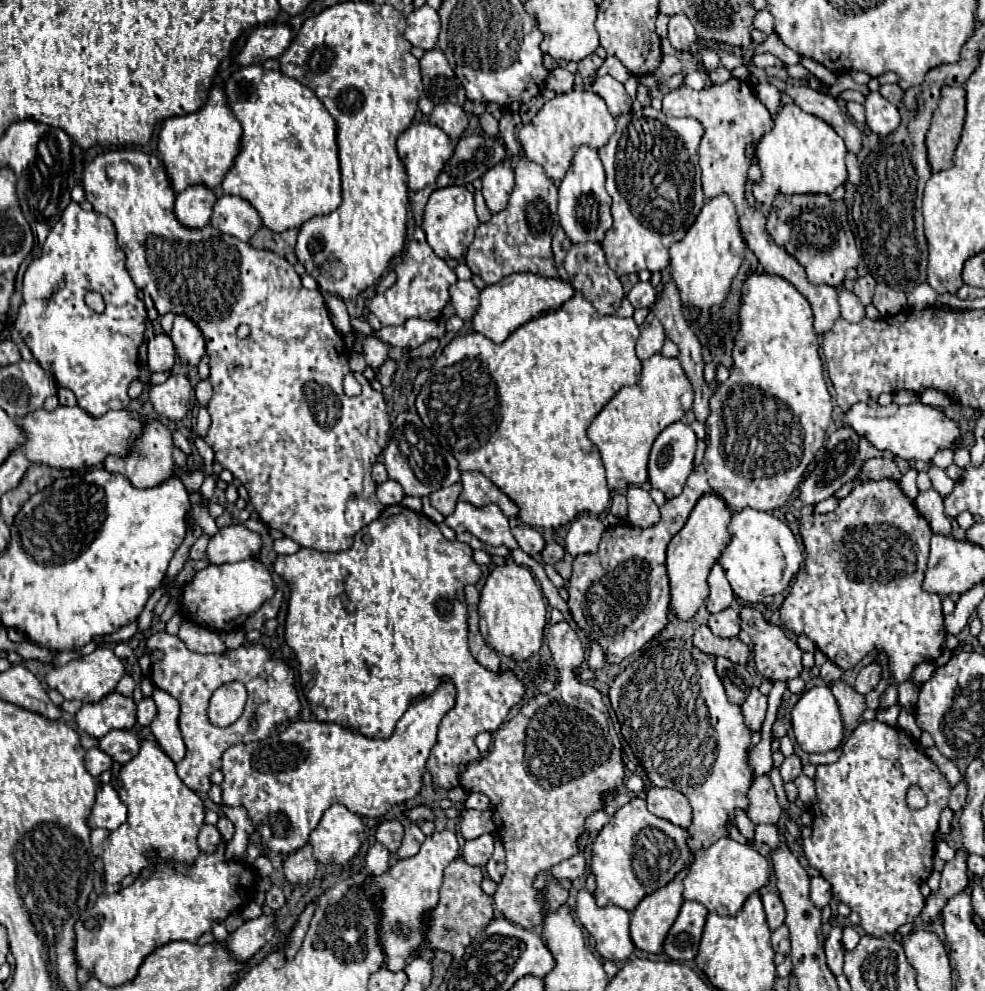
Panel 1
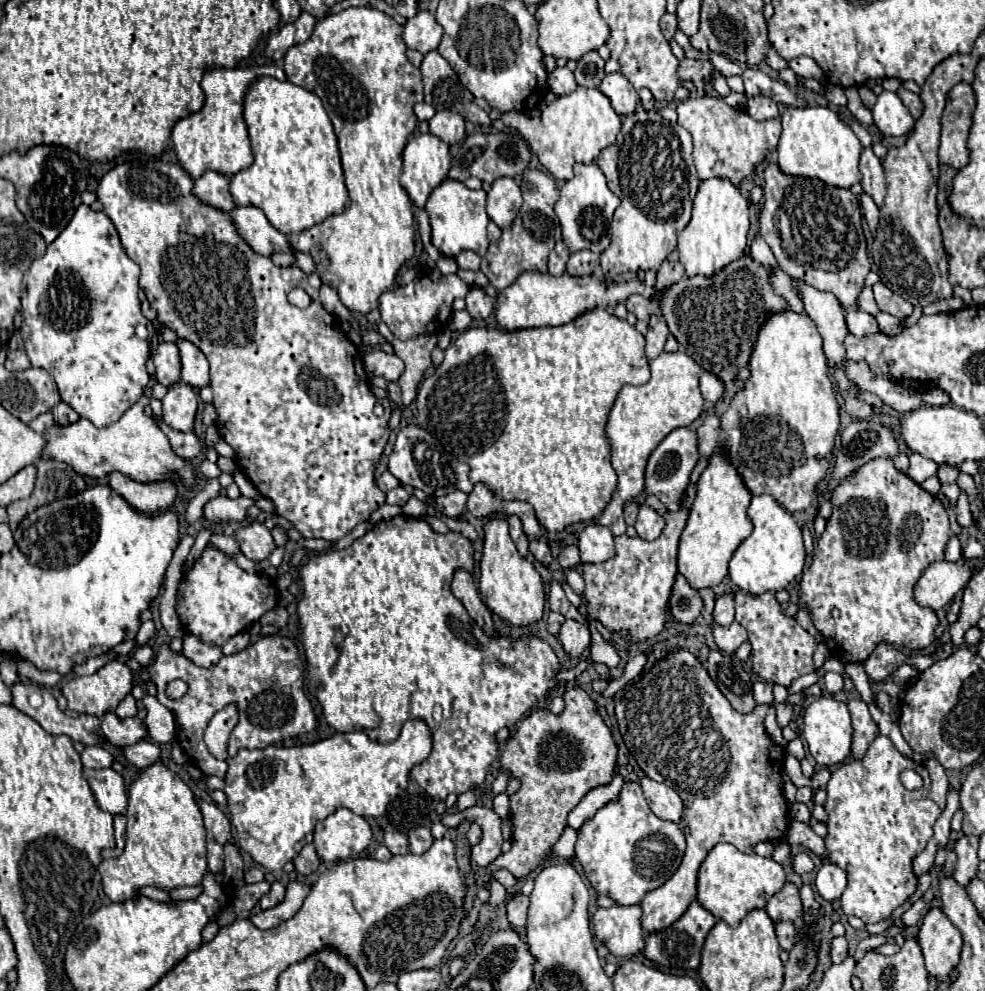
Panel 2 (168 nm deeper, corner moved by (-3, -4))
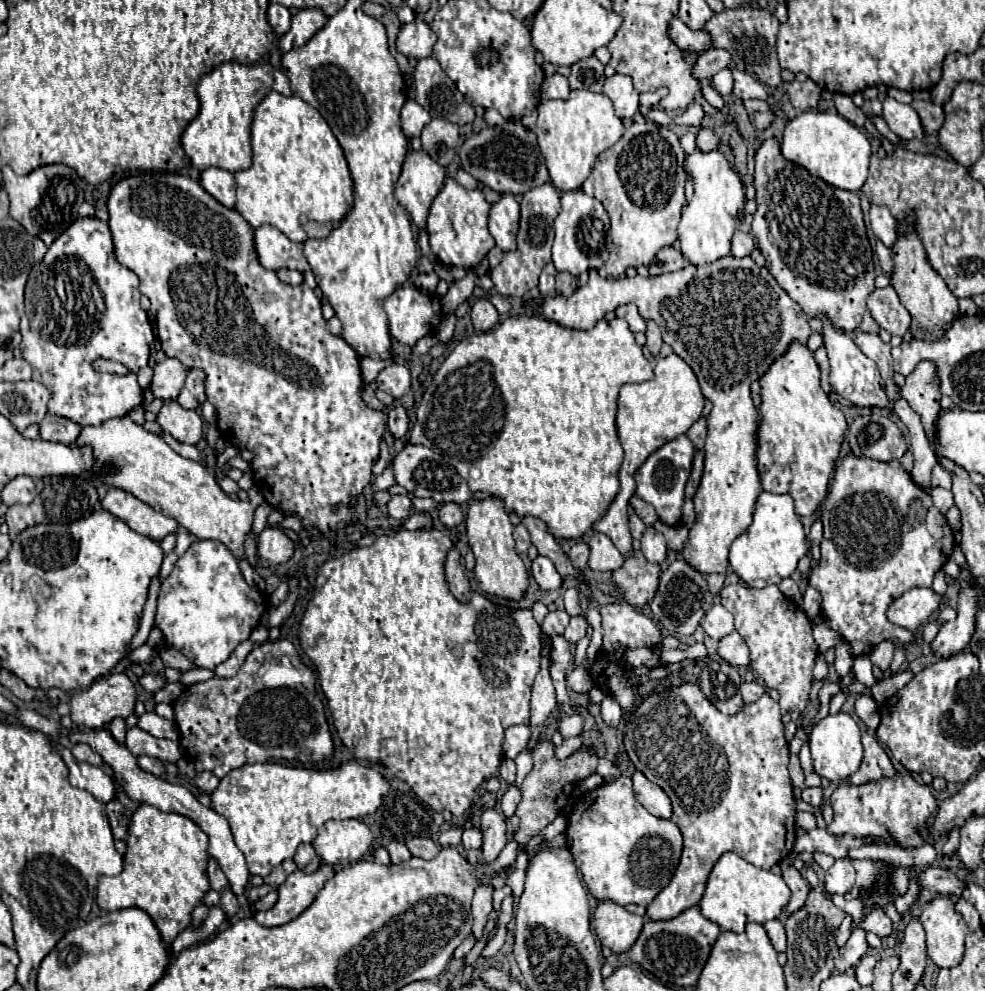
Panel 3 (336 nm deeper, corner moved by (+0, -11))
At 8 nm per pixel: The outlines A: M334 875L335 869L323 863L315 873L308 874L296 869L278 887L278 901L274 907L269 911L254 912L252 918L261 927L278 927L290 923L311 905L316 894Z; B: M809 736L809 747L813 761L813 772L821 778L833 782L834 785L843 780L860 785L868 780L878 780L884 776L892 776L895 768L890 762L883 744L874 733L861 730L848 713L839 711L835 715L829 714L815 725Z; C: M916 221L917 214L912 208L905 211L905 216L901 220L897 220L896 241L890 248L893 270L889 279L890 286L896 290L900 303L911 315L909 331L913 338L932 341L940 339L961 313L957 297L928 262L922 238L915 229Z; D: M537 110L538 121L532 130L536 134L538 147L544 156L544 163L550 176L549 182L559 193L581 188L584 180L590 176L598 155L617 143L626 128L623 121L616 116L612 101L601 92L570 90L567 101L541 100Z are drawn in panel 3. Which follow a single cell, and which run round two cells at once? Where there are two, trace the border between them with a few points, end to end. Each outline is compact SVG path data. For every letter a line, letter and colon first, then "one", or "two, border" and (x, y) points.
A: one
B: two, border (862, 731), (860, 733), (862, 757), (856, 769), (848, 777), (849, 779)
C: one
D: one

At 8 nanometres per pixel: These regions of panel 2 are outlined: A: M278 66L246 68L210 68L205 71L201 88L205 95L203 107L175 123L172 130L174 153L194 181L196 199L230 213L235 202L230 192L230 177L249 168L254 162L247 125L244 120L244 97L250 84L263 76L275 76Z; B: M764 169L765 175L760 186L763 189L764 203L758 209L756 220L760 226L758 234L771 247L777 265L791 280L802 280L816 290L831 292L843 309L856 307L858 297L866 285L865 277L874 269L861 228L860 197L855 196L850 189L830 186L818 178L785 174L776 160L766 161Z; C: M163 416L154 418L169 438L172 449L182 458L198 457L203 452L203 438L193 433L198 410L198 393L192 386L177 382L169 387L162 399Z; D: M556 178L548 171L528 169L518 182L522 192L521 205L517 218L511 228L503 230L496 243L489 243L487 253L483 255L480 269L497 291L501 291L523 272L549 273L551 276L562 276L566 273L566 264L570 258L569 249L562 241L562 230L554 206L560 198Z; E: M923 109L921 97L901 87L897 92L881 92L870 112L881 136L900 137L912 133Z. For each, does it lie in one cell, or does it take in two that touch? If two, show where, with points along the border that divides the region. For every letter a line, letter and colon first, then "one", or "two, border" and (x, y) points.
A: two, border (229, 177), (215, 169), (207, 169), (193, 180)
B: one
C: two, border (162, 417), (176, 431), (192, 431)
D: two, border (560, 237), (547, 256), (548, 272)
E: two, border (897, 92), (902, 103), (916, 120)

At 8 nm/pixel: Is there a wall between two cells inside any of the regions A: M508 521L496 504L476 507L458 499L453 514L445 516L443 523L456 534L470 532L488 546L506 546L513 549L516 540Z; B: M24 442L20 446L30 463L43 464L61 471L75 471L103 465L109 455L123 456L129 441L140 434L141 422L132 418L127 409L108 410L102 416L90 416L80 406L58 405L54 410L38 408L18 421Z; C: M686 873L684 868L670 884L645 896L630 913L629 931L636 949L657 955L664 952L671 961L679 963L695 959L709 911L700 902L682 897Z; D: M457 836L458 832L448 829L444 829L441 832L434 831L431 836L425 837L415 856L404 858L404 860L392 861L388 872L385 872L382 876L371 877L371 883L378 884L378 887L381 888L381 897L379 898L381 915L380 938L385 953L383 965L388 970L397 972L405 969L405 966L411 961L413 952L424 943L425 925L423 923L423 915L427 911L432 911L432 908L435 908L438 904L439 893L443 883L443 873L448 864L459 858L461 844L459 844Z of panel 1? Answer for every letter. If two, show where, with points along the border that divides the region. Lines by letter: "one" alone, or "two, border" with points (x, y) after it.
A: one
B: one
C: two, border (685, 901), (681, 904), (675, 920), (665, 935), (663, 951)
D: one

